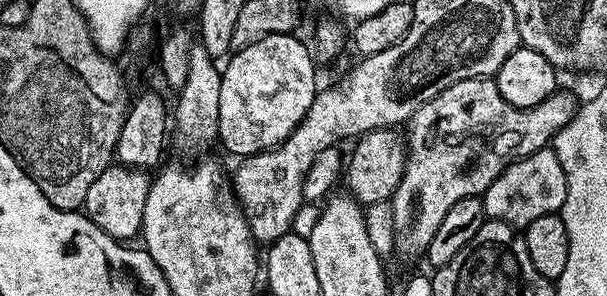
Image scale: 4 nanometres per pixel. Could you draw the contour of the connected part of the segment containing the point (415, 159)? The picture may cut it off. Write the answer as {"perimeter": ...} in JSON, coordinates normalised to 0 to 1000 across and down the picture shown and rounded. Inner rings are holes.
{"perimeter":[[[806,257],[756,270],[756,284],[743,284],[743,297],[736,297],[723,324],[703,338],[703,351],[692,358],[685,378],[674,395],[671,416],[674,453],[671,449],[667,564],[664,568],[664,595],[657,608],[657,628],[651,635],[644,672],[649,709],[649,811],[652,828],[659,834],[659,841],[667,841],[674,858],[699,861],[710,824],[710,797],[717,797],[717,770],[723,770],[723,757],[730,757],[730,730],[736,730],[736,716],[743,716],[743,689],[756,689],[756,676],[763,676],[764,669],[784,669],[797,659],[799,639],[837,568],[842,547],[852,544],[855,534],[867,534],[881,514],[900,503],[900,497],[909,483],[911,463],[951,389],[952,355],[954,331],[949,331],[944,318],[936,318],[929,297],[919,297],[913,304],[908,324],[901,324],[901,338],[895,338],[875,365],[848,365],[842,351],[835,351],[835,338],[829,338],[829,324],[822,324],[822,297],[819,294],[817,274]]]}

